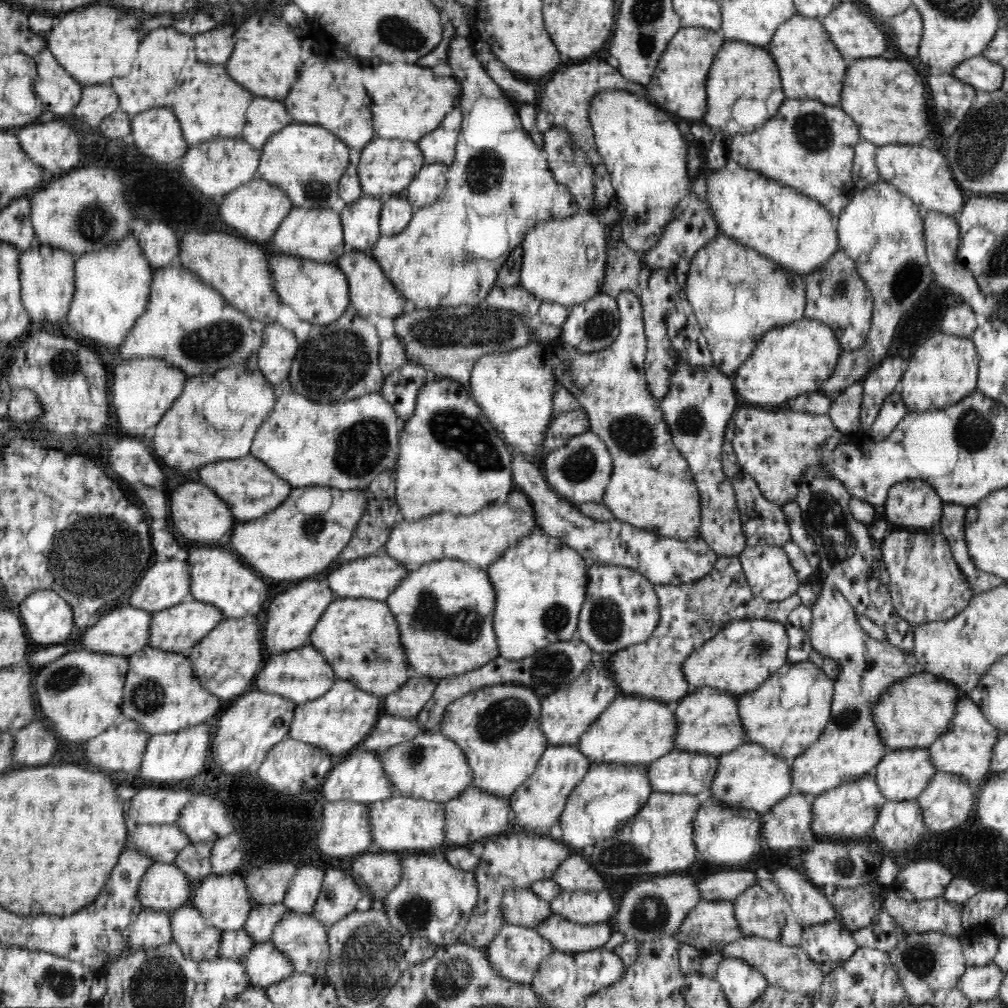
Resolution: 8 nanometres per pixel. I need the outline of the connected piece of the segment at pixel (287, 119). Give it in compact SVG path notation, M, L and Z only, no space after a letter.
M254 97L249 104L240 137L260 150L272 134L280 132L291 122L293 121L283 102Z

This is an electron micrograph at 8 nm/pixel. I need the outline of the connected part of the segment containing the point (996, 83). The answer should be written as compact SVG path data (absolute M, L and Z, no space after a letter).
M980 54L964 60L952 69L951 75L973 86L977 92L992 92L1001 88L1005 69Z

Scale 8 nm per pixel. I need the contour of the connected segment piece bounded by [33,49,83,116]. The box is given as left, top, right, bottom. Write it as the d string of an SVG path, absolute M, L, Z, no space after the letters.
M43 50L35 55L38 80L34 82L35 94L50 112L64 116L71 114L81 97L82 87L71 76L56 64L56 57L49 51Z

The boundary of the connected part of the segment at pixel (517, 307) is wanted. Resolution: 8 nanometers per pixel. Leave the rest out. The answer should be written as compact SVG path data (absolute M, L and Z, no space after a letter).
M520 286L504 289L494 287L483 304L494 309L512 311L526 318L537 319L542 301Z

